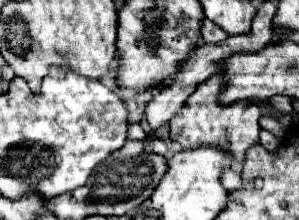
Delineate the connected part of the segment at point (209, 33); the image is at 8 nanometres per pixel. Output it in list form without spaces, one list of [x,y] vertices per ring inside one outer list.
[[[209,19],[203,21],[203,41],[205,43],[217,43],[217,41],[223,41],[225,37],[227,37],[227,33],[221,27],[217,27]]]

